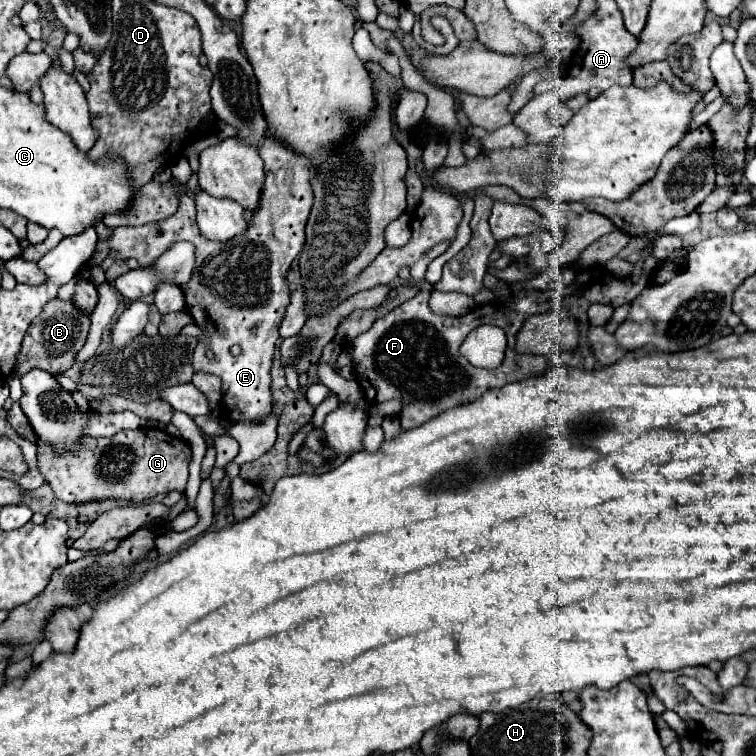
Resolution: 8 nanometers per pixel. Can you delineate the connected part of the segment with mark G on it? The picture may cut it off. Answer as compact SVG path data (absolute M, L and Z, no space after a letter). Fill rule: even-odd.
M136 428L136 430L122 430L110 438L84 438L76 452L66 456L54 456L46 444L38 442L38 468L42 476L52 486L56 498L62 502L84 504L92 500L130 500L130 502L144 502L154 498L156 494L166 494L170 490L184 492L188 482L188 466L192 460L192 450L180 438L170 438L158 428Z

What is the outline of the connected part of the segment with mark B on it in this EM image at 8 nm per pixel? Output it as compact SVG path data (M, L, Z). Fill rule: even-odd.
M54 298L44 306L44 312L40 312L36 320L32 320L24 336L20 356L52 356L52 372L64 372L72 366L74 354L84 346L88 328L90 328L90 316L80 316L80 312L72 308L70 300L64 302Z

